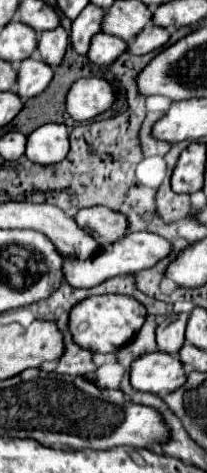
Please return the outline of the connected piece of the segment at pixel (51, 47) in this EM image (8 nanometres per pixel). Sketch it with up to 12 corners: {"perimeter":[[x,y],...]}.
{"perimeter":[[64,27],[40,33],[40,57],[58,67],[68,49]]}

